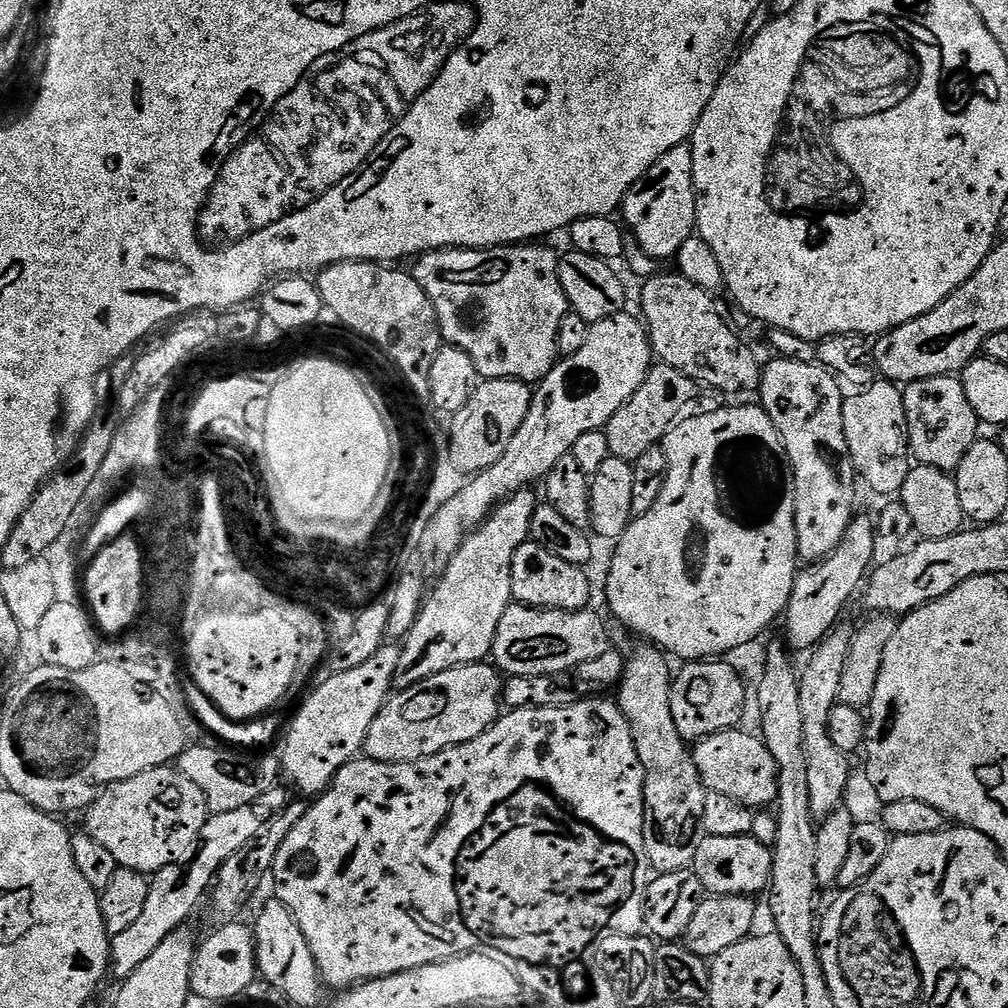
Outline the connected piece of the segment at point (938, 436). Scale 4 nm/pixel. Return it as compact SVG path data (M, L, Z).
M949 374L922 378L903 389L908 445L911 455L917 456L921 465L941 468L951 473L966 458L966 450L978 439L982 422L974 414L974 406L966 399L966 390L959 375Z

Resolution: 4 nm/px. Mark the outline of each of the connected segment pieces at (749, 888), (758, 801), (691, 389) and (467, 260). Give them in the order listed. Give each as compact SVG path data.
M750 834L738 838L704 836L696 845L694 870L705 893L713 897L755 897L756 892L763 893L772 883L772 849L769 845L758 842Z
M740 731L719 732L713 736L708 736L704 740L695 741L694 747L691 749L694 766L698 766L698 774L702 778L705 788L710 792L726 794L726 798L734 798L753 810L763 809L760 808L763 804L775 805L780 773L776 771L774 758L759 735L753 734L751 736L748 732Z
M653 363L642 382L642 386L638 386L638 390L634 390L634 394L624 403L622 410L618 410L618 414L614 414L614 418L610 418L606 429L610 442L610 456L617 456L631 462L642 454L646 454L646 450L657 447L667 436L668 431L685 415L684 408L690 407L699 398L700 392L702 393L701 385L686 378L686 374L682 374L665 364Z
M525 242L522 244L510 244L498 248L437 248L435 252L423 253L415 261L414 275L418 286L426 290L430 302L436 311L436 321L440 323L440 338L445 345L461 348L470 354L470 358L476 367L477 377L484 380L523 380L525 384L532 386L543 380L545 374L556 365L558 353L556 350L556 339L558 338L558 326L560 319L570 311L568 299L560 285L560 261L557 253L543 248L540 242Z

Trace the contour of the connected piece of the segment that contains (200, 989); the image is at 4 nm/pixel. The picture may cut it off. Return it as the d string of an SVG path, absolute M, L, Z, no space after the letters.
M244 922L227 924L209 931L197 947L196 957L192 963L193 997L201 996L204 1000L232 1000L235 996L243 997L252 981L257 979L256 937L253 929Z

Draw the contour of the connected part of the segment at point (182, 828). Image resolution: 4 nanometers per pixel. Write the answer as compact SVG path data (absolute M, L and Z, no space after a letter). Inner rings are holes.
M165 766L107 785L86 810L86 832L98 846L106 846L114 854L114 862L120 868L155 874L162 866L170 866L170 862L186 854L209 815L206 794L175 767Z

